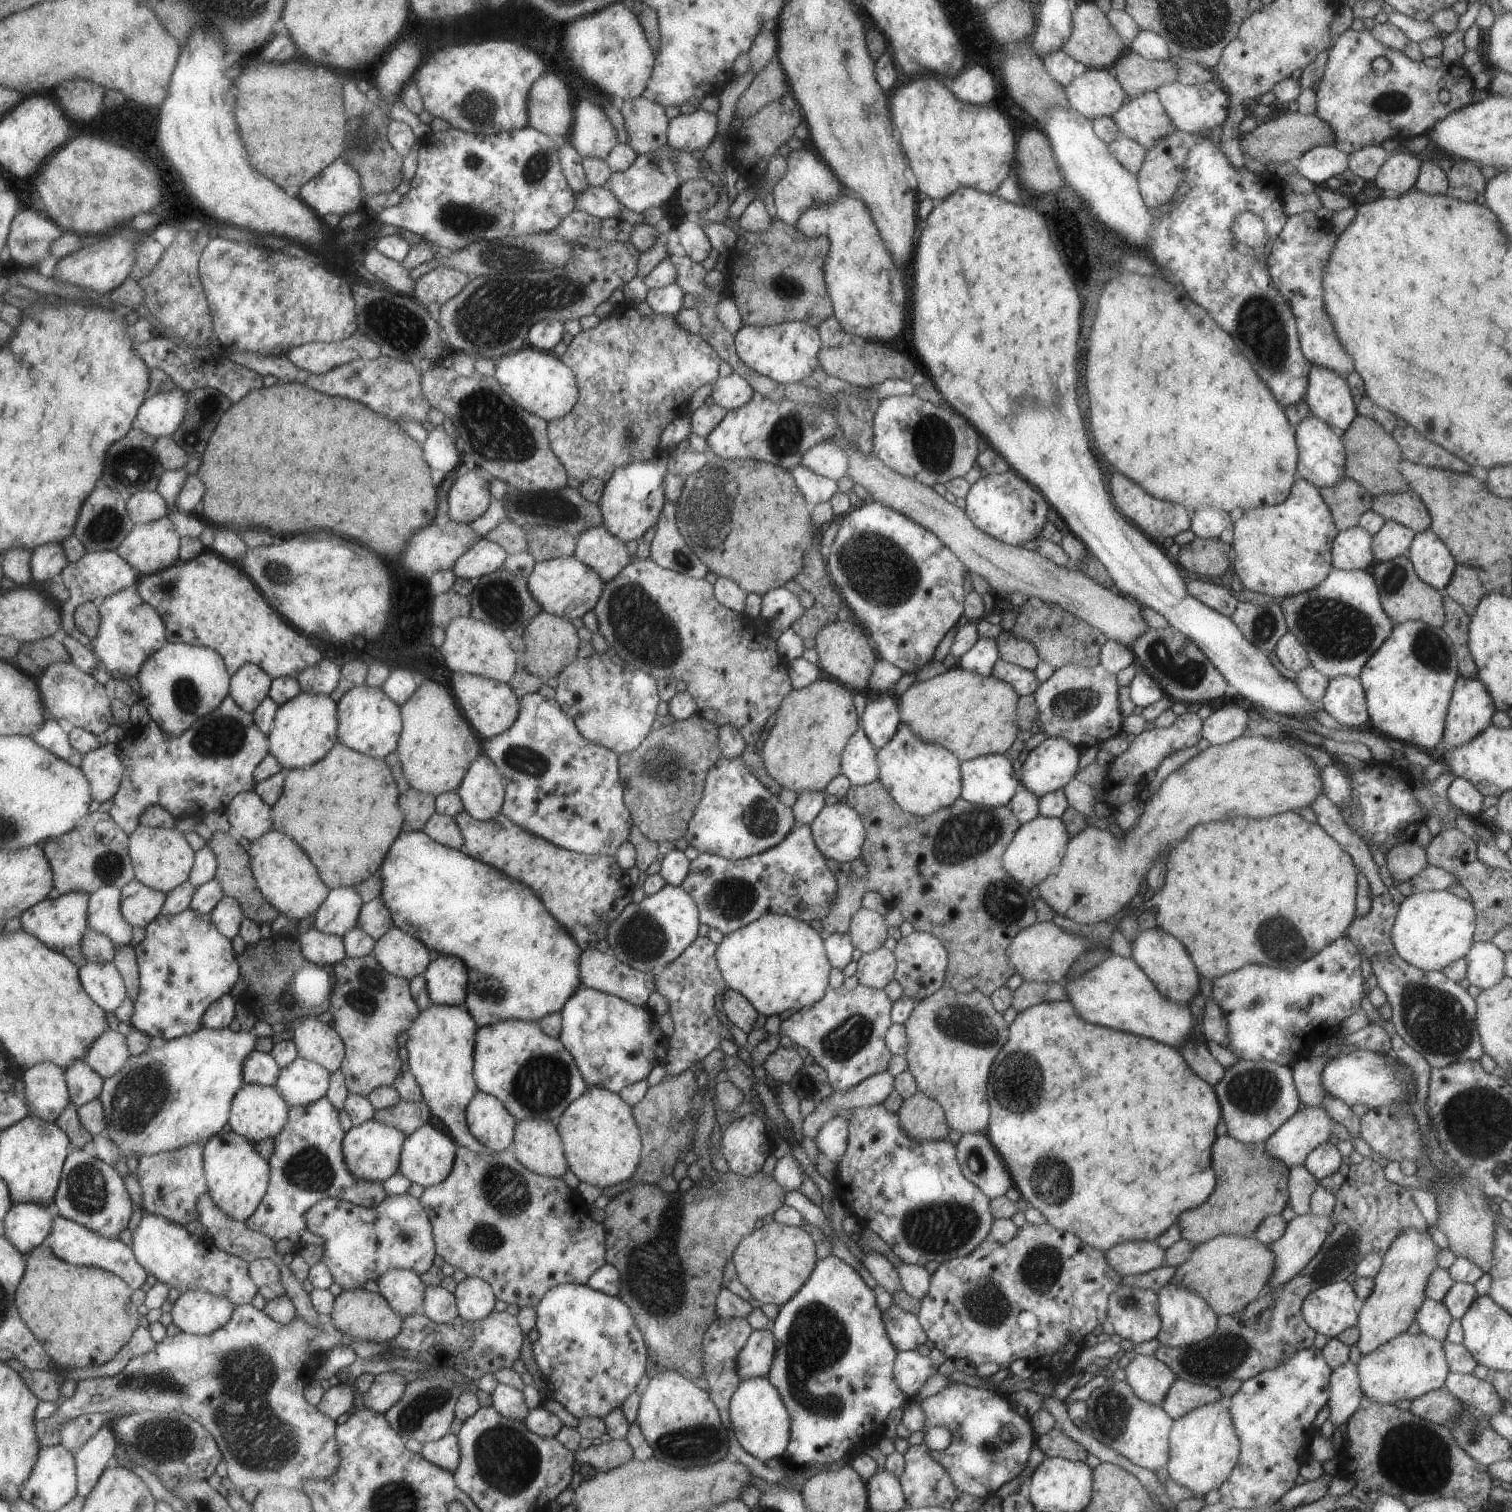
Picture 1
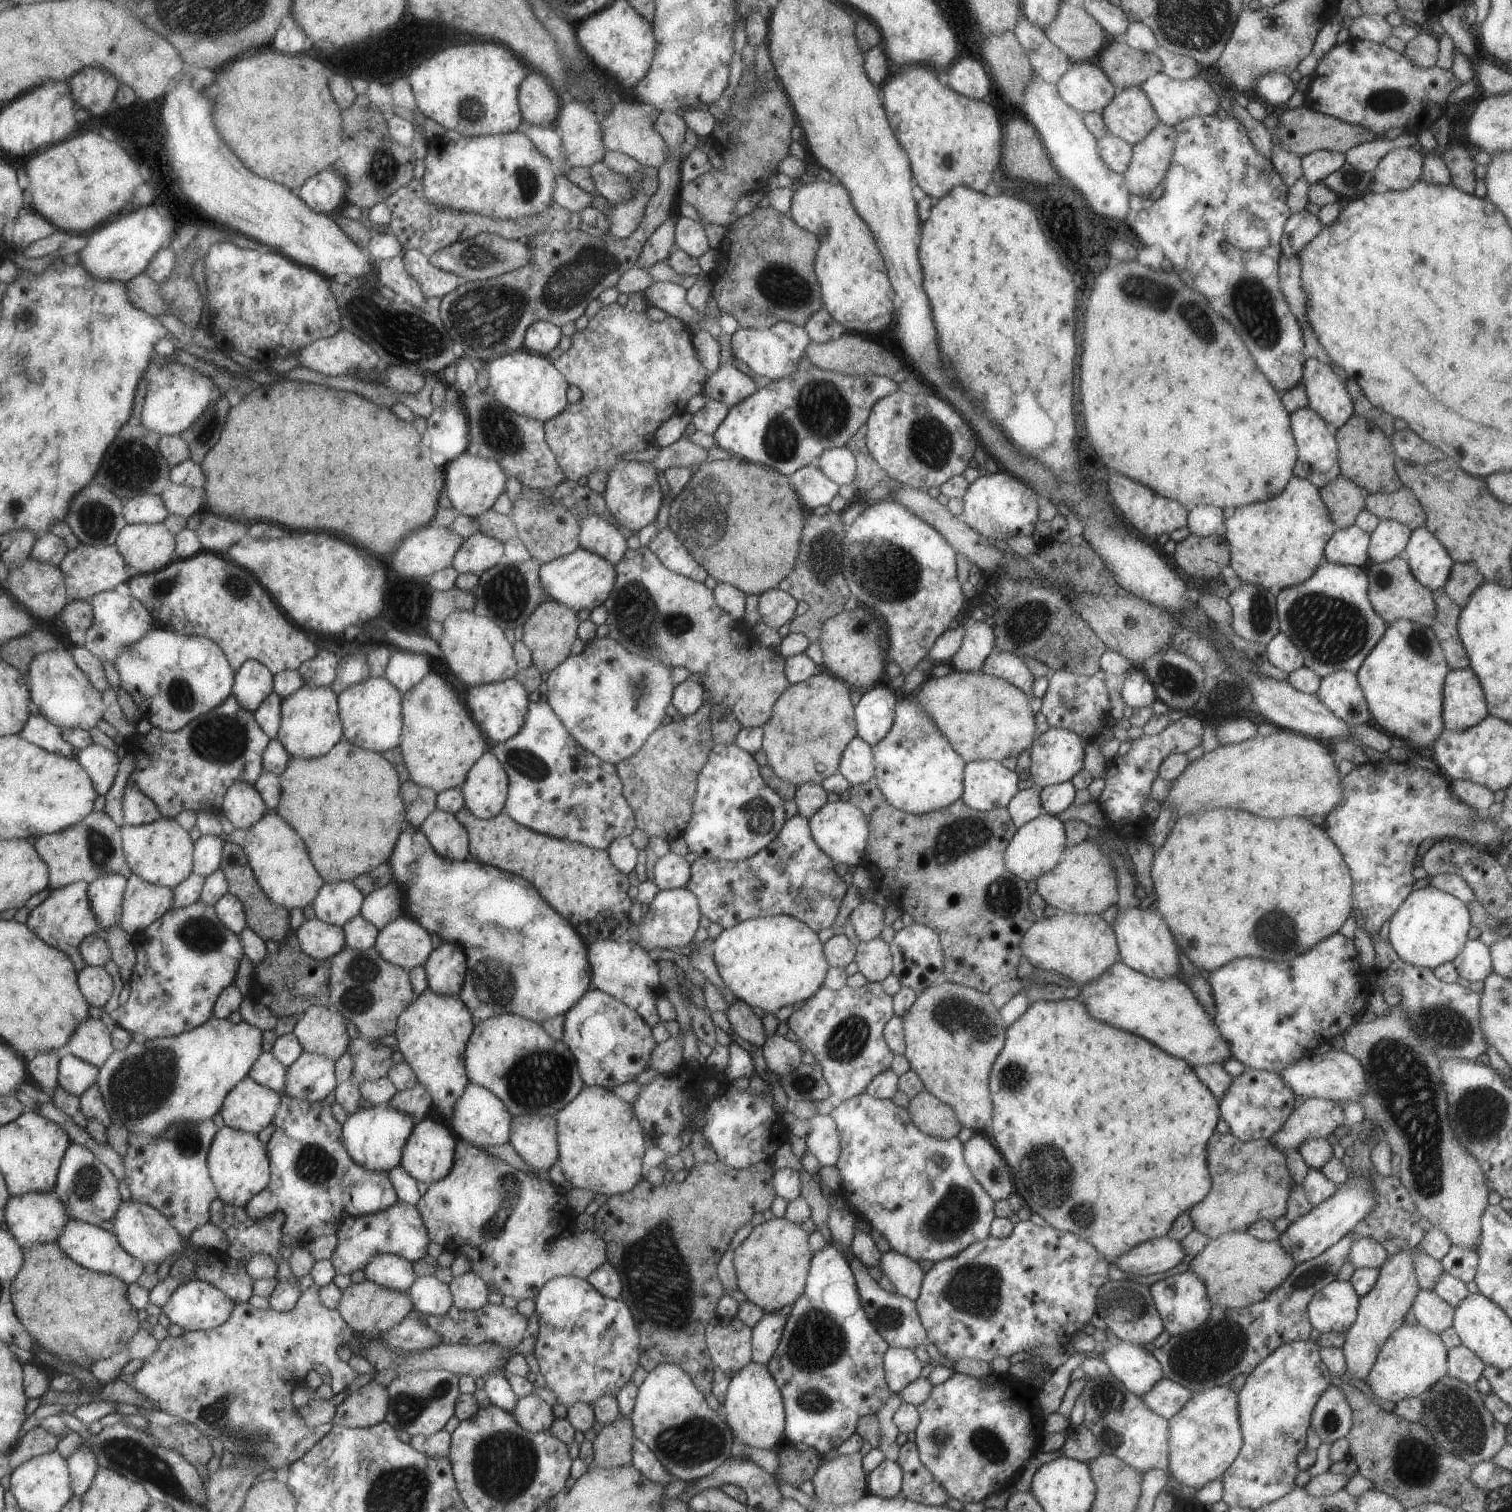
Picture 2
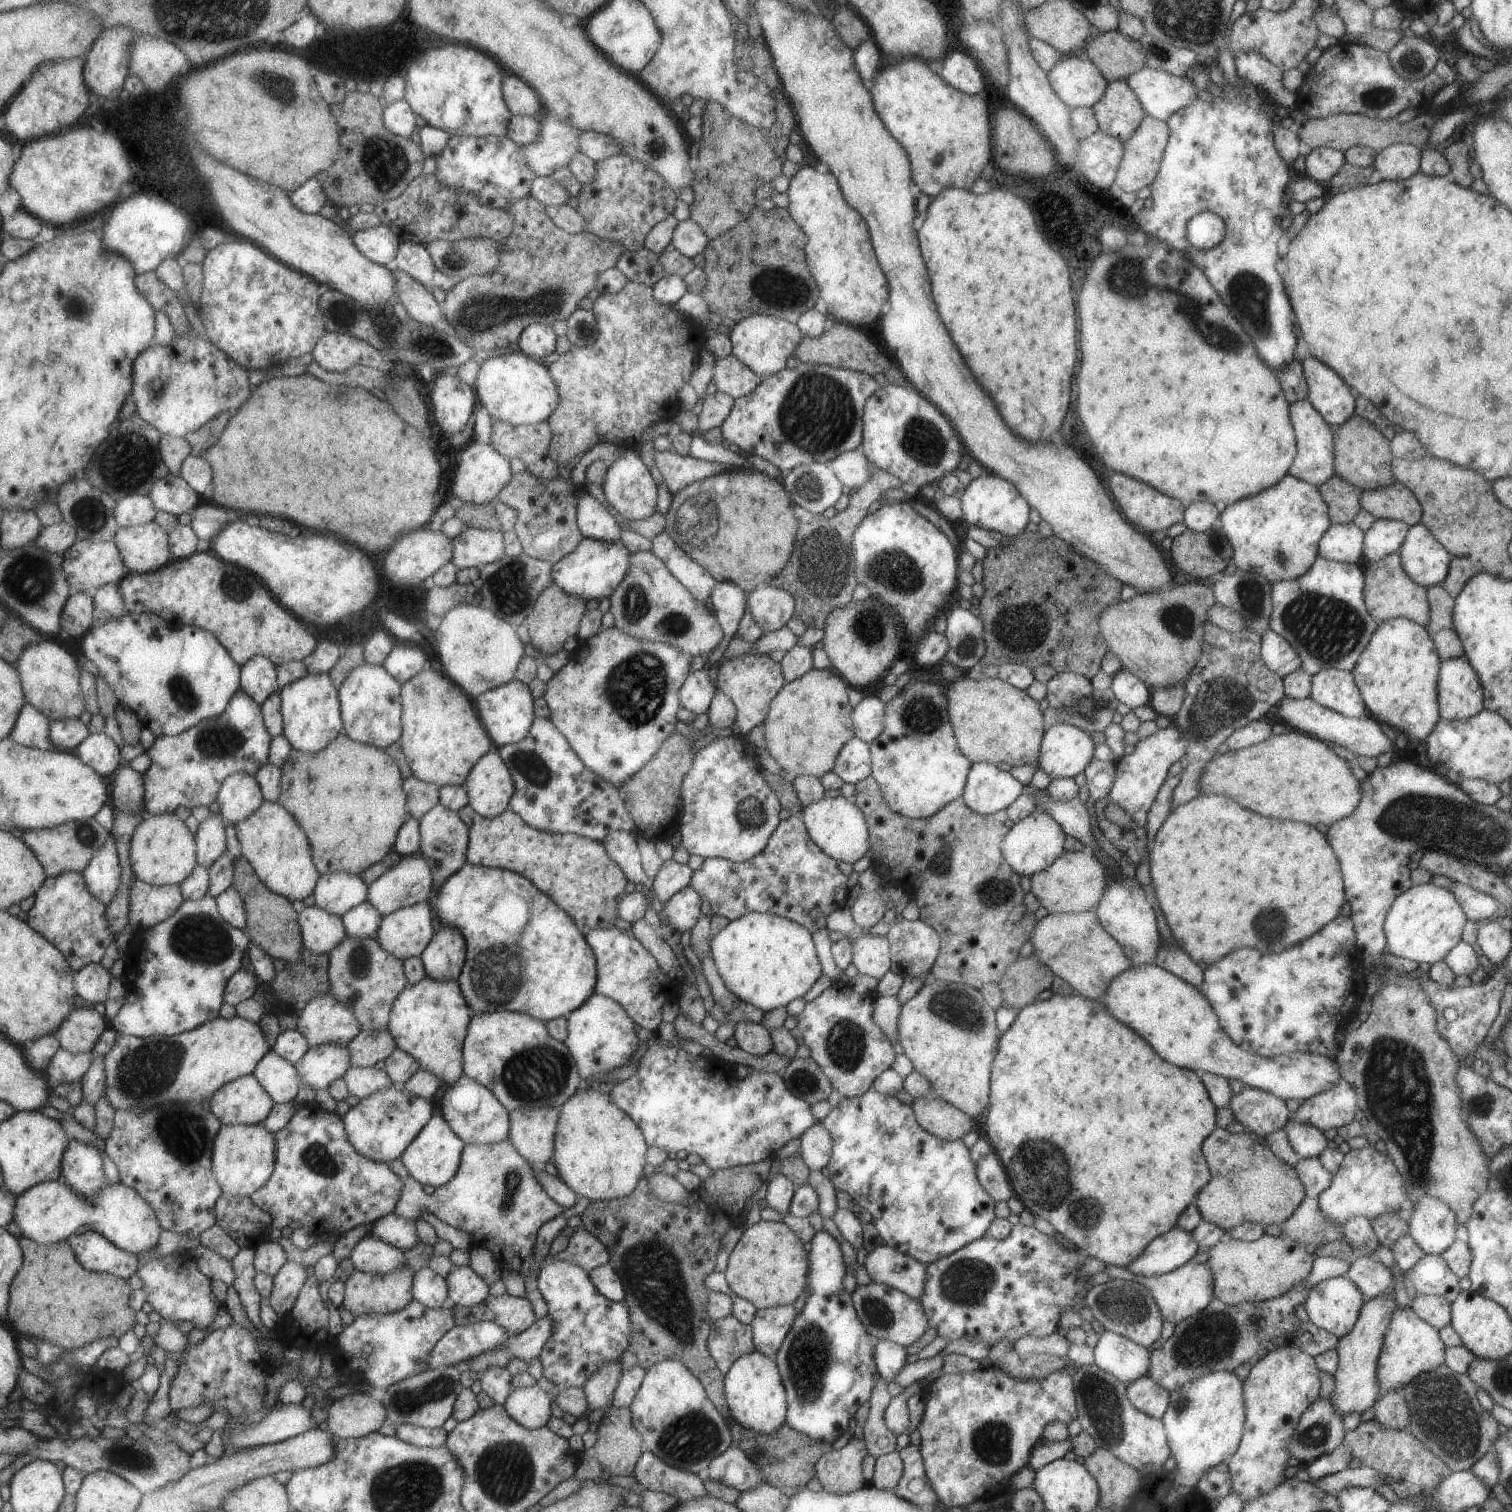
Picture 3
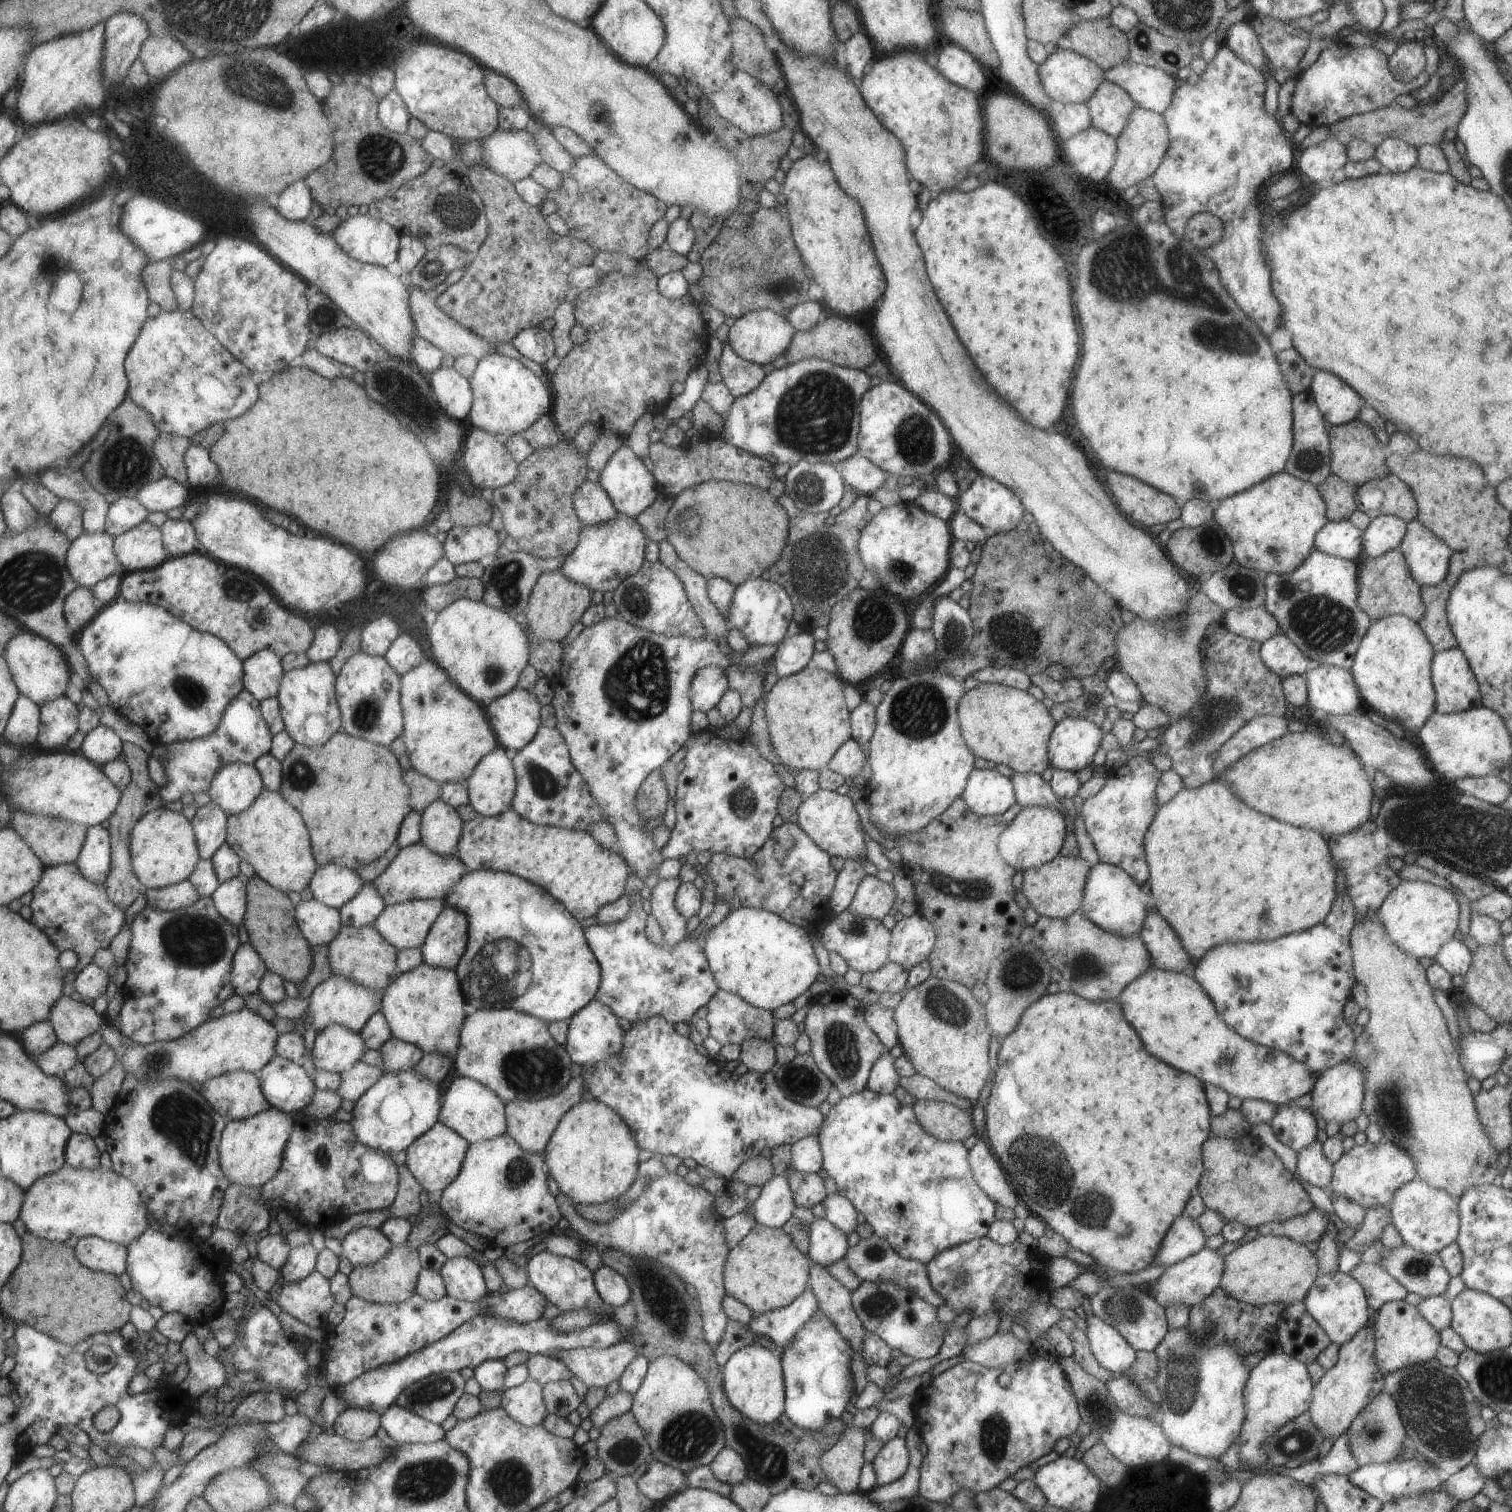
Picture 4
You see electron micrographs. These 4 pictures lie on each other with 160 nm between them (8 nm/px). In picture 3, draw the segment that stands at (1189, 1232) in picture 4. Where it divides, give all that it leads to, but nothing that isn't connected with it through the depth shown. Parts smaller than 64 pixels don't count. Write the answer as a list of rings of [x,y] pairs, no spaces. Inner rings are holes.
[[[1174,1227],[1157,1236],[1126,1270],[1135,1276],[1161,1275],[1186,1264],[1196,1254],[1198,1247],[1189,1232]]]

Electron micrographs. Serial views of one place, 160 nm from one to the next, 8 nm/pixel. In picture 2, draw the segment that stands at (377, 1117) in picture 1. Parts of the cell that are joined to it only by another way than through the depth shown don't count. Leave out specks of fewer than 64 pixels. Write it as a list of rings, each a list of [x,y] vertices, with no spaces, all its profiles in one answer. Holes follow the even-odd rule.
[[[419,1082],[412,1089],[397,1091],[387,1102],[387,1106],[410,1116],[415,1125],[426,1116],[431,1104],[430,1094]]]

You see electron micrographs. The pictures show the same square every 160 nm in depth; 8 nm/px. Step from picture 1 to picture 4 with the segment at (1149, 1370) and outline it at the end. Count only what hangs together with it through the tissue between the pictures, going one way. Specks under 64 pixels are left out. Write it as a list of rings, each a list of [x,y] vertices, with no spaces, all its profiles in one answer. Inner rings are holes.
[[[1095,1314],[1085,1318],[1085,1331],[1081,1338],[1089,1345],[1097,1363],[1112,1376],[1122,1375],[1133,1362],[1137,1353],[1111,1327]]]

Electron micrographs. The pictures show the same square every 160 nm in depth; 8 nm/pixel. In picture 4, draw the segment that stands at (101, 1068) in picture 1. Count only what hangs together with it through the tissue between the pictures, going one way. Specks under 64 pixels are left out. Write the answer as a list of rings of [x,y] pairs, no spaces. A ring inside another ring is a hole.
[[[64,995],[53,1006],[49,1021],[60,1042],[77,1047],[81,1040],[96,1034],[109,1020],[105,1014],[97,1014],[93,1006]]]

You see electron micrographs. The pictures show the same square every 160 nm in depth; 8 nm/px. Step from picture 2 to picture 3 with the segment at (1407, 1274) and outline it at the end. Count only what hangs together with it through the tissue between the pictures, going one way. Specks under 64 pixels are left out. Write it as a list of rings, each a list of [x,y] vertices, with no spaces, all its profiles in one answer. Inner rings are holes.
[[[1394,1290],[1365,1300],[1361,1310],[1359,1310],[1357,1322],[1355,1322],[1353,1329],[1338,1340],[1335,1349],[1338,1364],[1331,1376],[1333,1378],[1333,1392],[1329,1394],[1329,1400],[1339,1416],[1343,1416],[1345,1413],[1362,1414],[1373,1407],[1376,1399],[1379,1398],[1376,1376],[1377,1358],[1387,1331],[1387,1324],[1391,1320],[1391,1312],[1395,1310],[1395,1306]]]

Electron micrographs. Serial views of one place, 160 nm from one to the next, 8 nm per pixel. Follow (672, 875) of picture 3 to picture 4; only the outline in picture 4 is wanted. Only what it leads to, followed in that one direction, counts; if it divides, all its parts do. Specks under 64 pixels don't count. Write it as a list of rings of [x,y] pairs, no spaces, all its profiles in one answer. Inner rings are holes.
[[[678,876],[660,880],[651,889],[651,915],[663,932],[663,942],[666,946],[675,946],[687,936],[685,930],[687,919],[675,909],[674,899],[677,888],[682,884]]]

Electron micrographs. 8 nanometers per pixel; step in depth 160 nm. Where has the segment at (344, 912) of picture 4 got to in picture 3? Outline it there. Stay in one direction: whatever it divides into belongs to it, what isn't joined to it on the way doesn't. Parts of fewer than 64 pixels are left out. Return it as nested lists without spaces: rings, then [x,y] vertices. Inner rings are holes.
[[[359,902],[351,910],[347,910],[341,917],[346,936],[351,938],[376,937],[380,917],[377,910],[367,902]]]

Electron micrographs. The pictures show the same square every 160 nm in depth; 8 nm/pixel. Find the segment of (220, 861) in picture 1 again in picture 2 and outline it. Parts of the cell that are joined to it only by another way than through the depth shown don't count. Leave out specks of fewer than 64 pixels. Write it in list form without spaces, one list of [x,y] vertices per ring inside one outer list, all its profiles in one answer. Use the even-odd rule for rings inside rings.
[[[223,837],[220,857],[219,869],[225,875],[228,892],[241,901],[246,926],[255,934],[258,934],[264,941],[273,940],[279,942],[281,939],[284,939],[290,933],[288,923],[289,911],[282,906],[272,903],[265,896],[254,877],[253,871],[249,868],[249,864],[247,864],[247,857],[243,849],[238,844]]]

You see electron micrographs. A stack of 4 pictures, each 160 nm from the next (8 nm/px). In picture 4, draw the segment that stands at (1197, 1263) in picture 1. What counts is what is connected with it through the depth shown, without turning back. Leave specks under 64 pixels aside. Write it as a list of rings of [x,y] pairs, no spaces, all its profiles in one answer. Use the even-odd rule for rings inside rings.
[[[1258,1235],[1250,1242],[1239,1246],[1230,1254],[1223,1257],[1223,1274],[1218,1288],[1221,1288],[1227,1296],[1253,1307],[1262,1307],[1269,1304],[1281,1304],[1289,1306],[1293,1302],[1303,1300],[1311,1288],[1311,1284],[1319,1276],[1317,1260],[1303,1243],[1297,1243],[1291,1238],[1276,1235]]]

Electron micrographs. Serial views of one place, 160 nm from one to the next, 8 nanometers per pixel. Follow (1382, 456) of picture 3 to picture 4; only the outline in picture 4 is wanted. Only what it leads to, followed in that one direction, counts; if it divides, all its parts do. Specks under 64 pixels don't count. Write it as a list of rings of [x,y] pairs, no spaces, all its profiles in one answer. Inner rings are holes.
[[[1354,419],[1346,424],[1328,426],[1330,444],[1330,470],[1332,475],[1337,476],[1343,482],[1347,482],[1359,487],[1367,480],[1373,478],[1383,478],[1388,474],[1383,455],[1383,446],[1375,438],[1374,433],[1367,424],[1363,424],[1360,419]]]

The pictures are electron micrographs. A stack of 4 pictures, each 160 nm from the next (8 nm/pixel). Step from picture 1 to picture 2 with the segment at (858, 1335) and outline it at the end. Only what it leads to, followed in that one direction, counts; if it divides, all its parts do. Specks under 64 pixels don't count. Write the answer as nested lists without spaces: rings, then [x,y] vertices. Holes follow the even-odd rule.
[[[826,1242],[823,1249],[812,1253],[804,1289],[791,1305],[790,1313],[786,1316],[785,1324],[782,1326],[779,1344],[773,1356],[766,1364],[769,1374],[773,1377],[781,1393],[782,1403],[784,1404],[784,1441],[797,1447],[807,1447],[816,1450],[821,1457],[829,1452],[829,1450],[836,1449],[840,1444],[843,1444],[843,1442],[855,1432],[857,1420],[859,1420],[861,1416],[865,1416],[865,1414],[875,1415],[893,1394],[892,1390],[887,1386],[884,1377],[882,1360],[882,1356],[888,1348],[888,1344],[879,1336],[875,1327],[869,1322],[865,1310],[863,1310],[863,1305],[861,1304],[861,1299],[859,1298],[859,1293],[857,1292],[854,1276],[851,1272],[848,1260],[831,1243]]]

